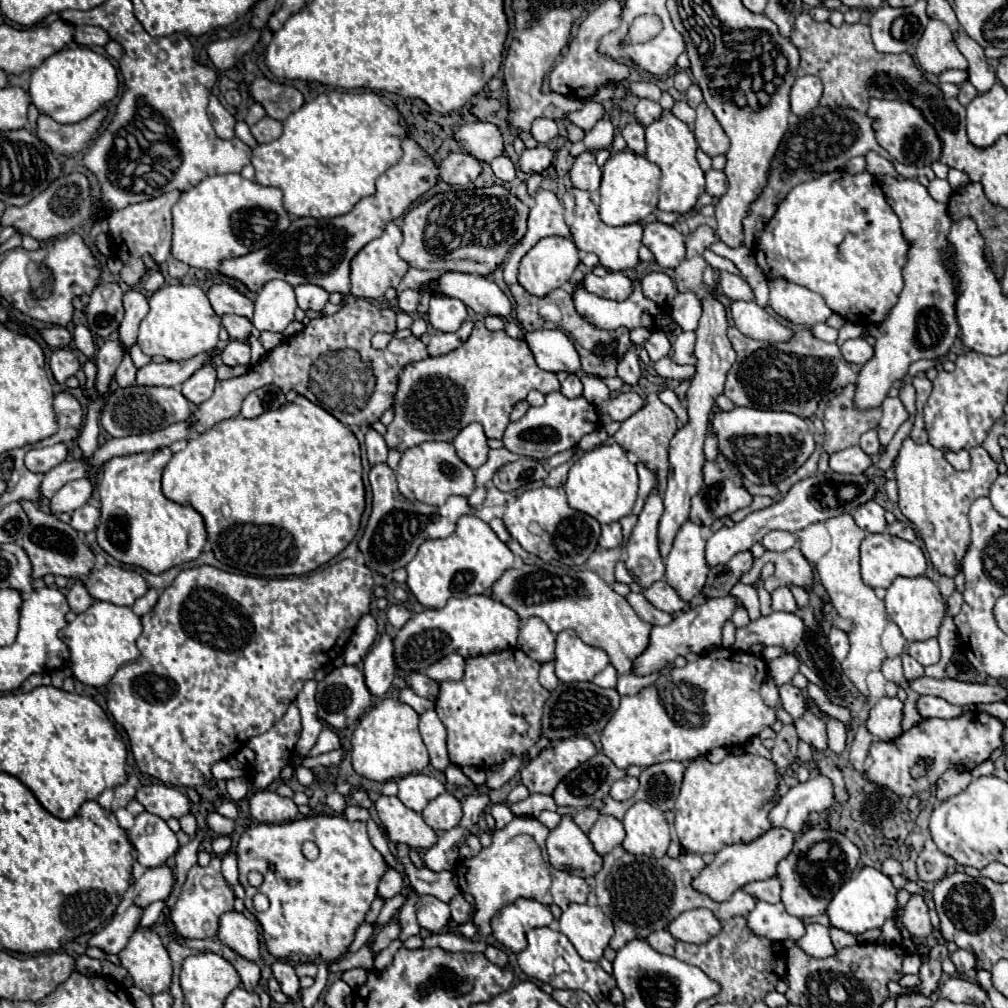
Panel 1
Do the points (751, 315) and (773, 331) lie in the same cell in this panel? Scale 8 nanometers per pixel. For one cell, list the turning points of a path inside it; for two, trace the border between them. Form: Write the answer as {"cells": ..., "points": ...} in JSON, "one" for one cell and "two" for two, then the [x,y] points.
{"cells":"one","points":[[763,325]]}

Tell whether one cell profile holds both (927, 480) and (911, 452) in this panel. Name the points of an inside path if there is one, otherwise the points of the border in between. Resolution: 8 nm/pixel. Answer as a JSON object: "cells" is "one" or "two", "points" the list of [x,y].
{"cells":"one","points":[[929,471]]}

